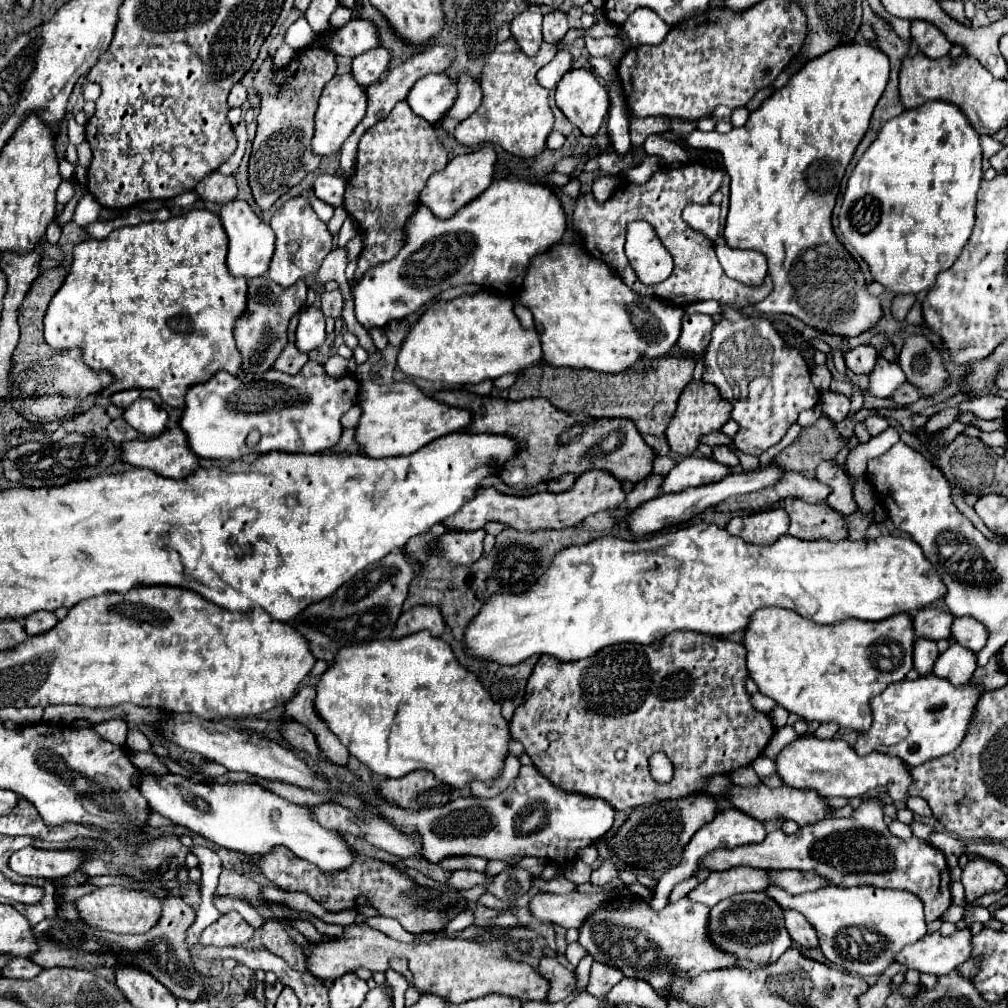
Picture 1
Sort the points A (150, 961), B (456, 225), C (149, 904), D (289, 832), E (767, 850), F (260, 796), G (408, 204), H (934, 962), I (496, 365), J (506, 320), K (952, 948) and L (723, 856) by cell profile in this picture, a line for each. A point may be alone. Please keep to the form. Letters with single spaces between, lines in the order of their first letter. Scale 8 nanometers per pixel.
A
B
C
D F
E L
G
H K
I J

